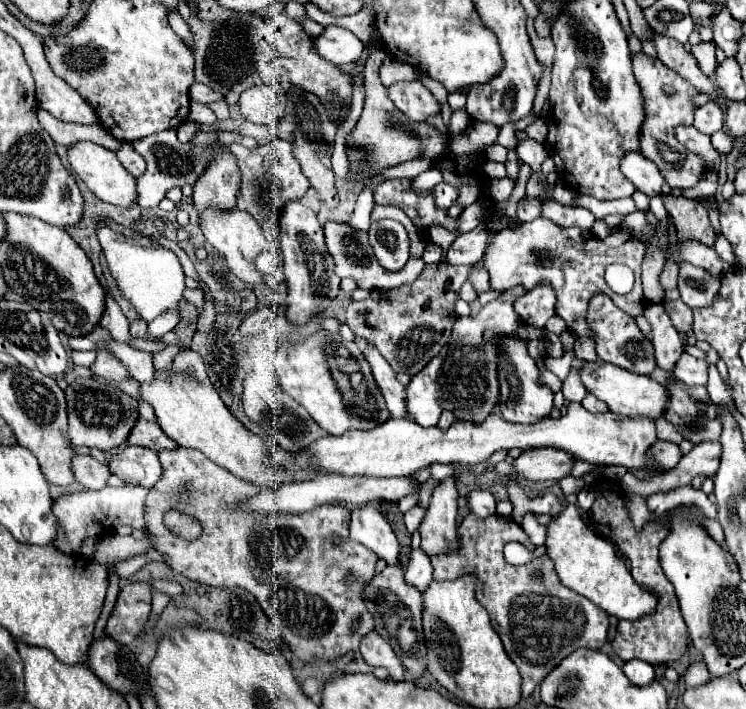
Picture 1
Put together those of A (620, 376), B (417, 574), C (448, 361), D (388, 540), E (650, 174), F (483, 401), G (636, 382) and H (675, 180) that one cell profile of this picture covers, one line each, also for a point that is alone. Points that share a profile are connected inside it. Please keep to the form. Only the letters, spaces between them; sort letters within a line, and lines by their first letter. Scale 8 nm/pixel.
A G
B
C F
D
E
H

